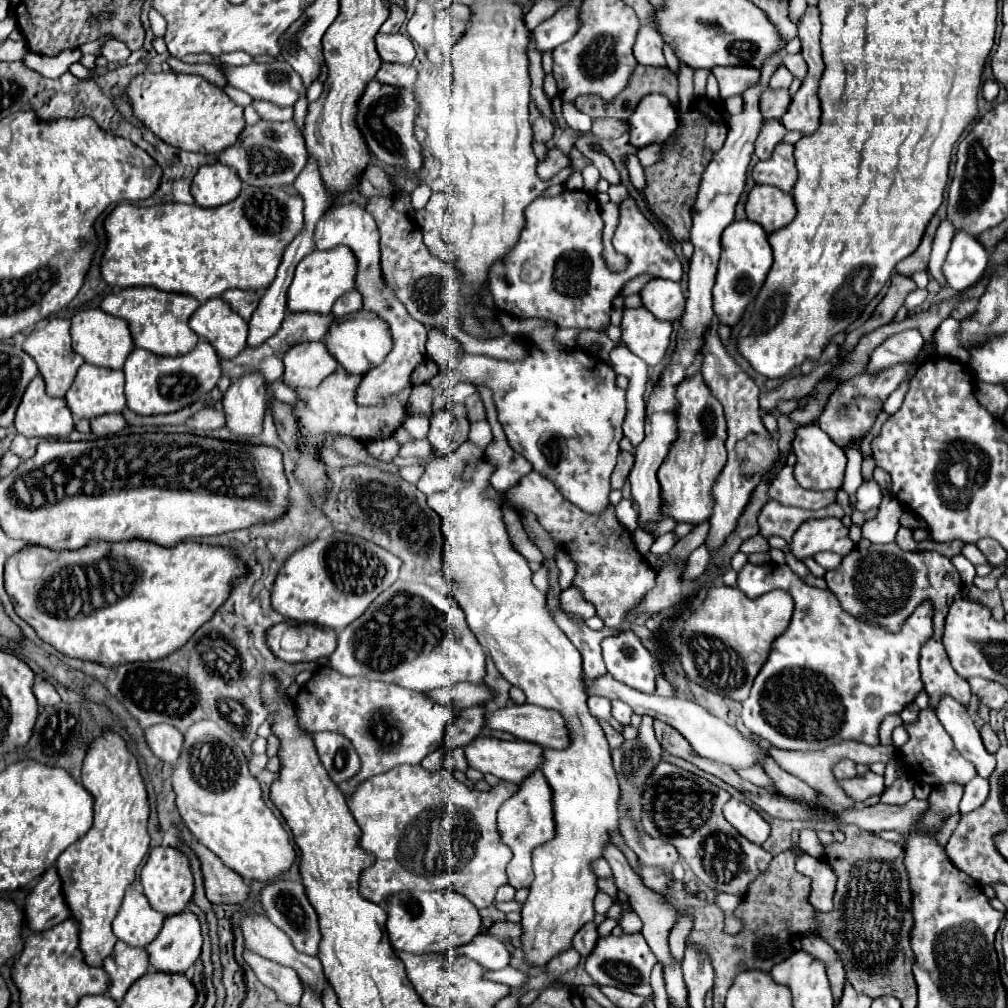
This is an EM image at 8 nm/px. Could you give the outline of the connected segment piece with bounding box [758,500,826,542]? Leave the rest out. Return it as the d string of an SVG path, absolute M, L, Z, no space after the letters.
M768 500L764 504L764 510L760 510L760 536L764 538L772 538L772 536L780 536L786 542L790 542L790 538L794 536L794 532L798 530L798 526L810 518L816 516L824 516L826 510L822 512L810 512L810 510L802 510L802 508L790 508L790 506L782 506L776 500Z

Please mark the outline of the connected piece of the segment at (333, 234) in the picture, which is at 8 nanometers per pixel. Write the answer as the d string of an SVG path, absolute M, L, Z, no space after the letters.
M340 204L336 206L336 210L330 210L328 214L324 214L314 230L314 242L318 250L330 250L334 246L348 246L352 250L352 254L358 260L358 272L356 272L356 290L362 294L364 298L364 310L368 312L376 312L378 318L382 318L388 328L390 328L390 336L392 336L392 352L386 356L386 360L368 370L368 374L362 376L360 386L356 390L356 404L358 406L376 406L376 404L384 404L386 398L396 396L400 390L410 386L410 376L414 372L414 368L426 360L426 332L428 328L424 324L420 324L418 320L414 320L408 310L404 310L404 304L396 298L396 292L392 290L392 286L388 286L384 282L382 270L380 270L380 246L378 246L378 228L374 218L360 208L358 204Z

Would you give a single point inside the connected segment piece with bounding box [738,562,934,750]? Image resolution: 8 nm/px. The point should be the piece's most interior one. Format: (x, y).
(830, 677)

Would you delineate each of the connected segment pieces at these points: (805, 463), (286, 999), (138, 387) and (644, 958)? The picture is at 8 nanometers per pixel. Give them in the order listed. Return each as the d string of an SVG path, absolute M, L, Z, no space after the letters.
M818 424L802 426L796 430L792 440L792 452L796 454L796 466L794 466L794 478L802 488L808 490L838 490L844 482L844 468L846 468L846 456L840 446L832 442L832 438L820 430Z
M250 950L244 952L244 960L256 972L258 980L264 986L268 986L270 990L276 992L280 1002L284 1002L286 1006L300 1006L300 1000L302 1000L302 994L304 994L304 986L298 980L294 970L290 970L286 966L280 966L276 962L270 962L270 960L266 960L266 958L250 952Z
M200 340L192 352L188 352L184 356L176 356L176 358L156 356L148 350L134 348L128 354L124 368L122 368L122 372L126 374L128 408L136 414L152 416L152 414L176 412L184 406L198 402L218 384L218 380L220 380L218 362L220 362L220 358L216 356L216 350L204 340Z
M640 932L636 934L622 934L622 936L604 936L596 942L596 950L592 950L592 954L588 954L586 958L586 972L592 976L592 980L596 984L608 984L608 986L616 986L620 990L638 994L648 998L648 988L650 986L650 972L652 966L656 964L656 956L652 954L652 950L648 950L648 944L644 942L644 936Z

